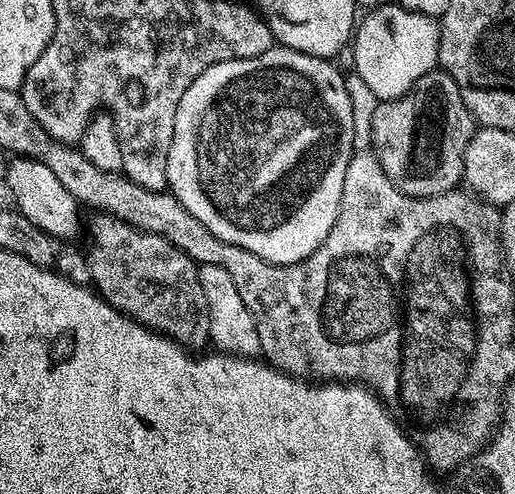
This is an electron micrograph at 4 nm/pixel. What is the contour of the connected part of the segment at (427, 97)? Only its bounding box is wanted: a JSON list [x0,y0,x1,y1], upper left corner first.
[372,70,478,196]

